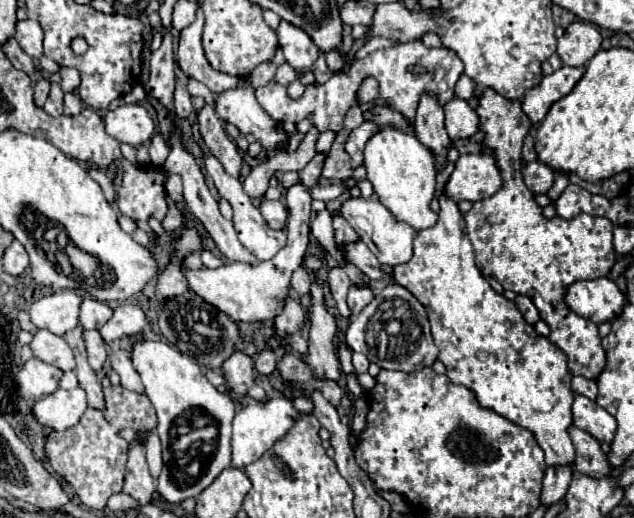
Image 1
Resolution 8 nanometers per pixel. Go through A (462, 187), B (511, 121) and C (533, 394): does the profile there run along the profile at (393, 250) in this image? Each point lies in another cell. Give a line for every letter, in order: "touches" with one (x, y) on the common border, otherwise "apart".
A: apart
B: apart
C: touches (412, 253)

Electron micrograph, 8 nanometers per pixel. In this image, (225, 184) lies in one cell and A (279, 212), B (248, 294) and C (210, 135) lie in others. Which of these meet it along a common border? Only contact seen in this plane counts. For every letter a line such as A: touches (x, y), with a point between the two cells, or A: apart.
A: touches (267, 223)
B: touches (278, 250)
C: touches (223, 167)

